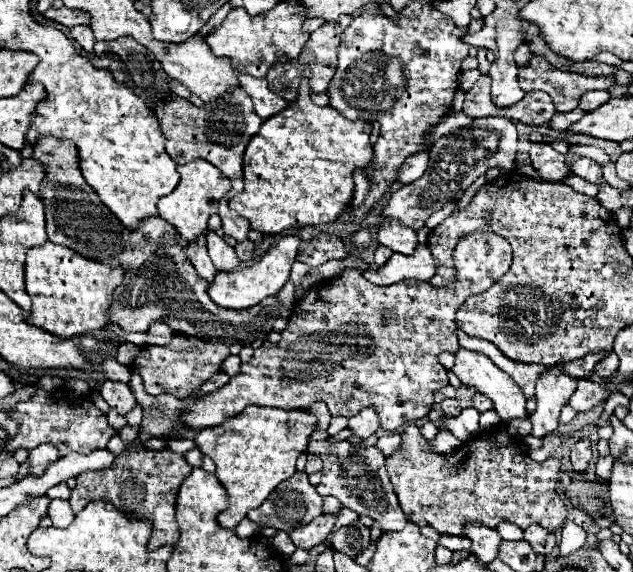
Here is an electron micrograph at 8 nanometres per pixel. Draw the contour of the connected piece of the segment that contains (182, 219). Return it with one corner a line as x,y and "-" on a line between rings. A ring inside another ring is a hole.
201,159
189,161
185,165
177,165
177,171
181,175
179,185
169,197
163,197
157,203
157,209
161,219
171,223
187,243
193,243
199,235
207,231
207,219
209,215
217,213
217,205
221,197
231,189
231,181
209,161
201,161

